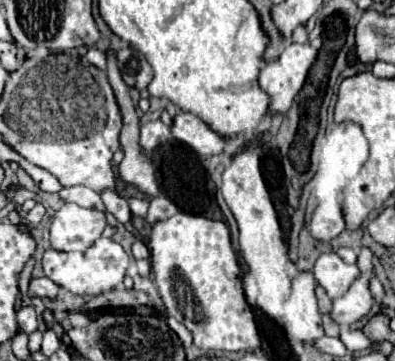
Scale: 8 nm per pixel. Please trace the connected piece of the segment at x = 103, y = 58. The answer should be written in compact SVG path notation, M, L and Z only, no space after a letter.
M95 47L89 49L87 59L89 59L95 67L99 67L99 69L105 69L105 67L107 67L107 53L105 53L105 51L99 51L99 49L95 49Z

